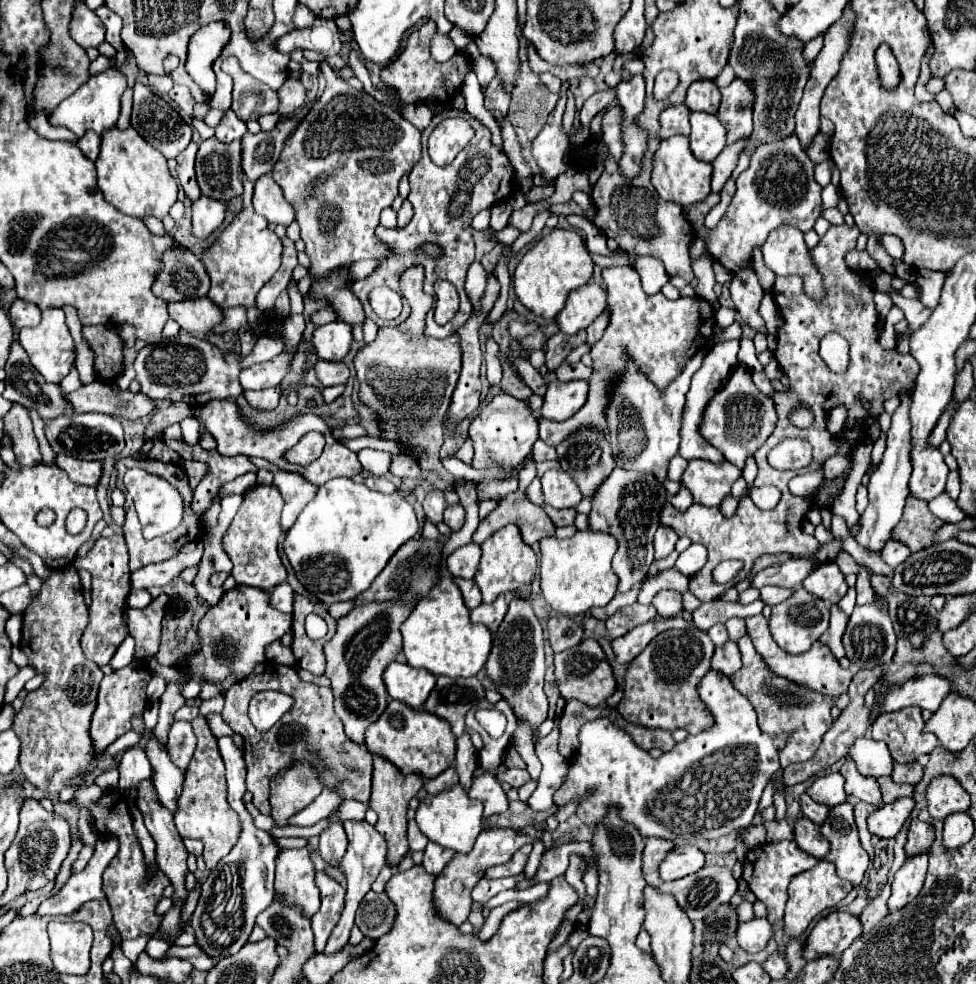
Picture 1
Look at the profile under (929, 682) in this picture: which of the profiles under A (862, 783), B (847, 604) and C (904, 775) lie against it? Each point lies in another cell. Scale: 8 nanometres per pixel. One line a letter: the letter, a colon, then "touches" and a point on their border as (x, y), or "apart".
A: apart
B: apart
C: apart

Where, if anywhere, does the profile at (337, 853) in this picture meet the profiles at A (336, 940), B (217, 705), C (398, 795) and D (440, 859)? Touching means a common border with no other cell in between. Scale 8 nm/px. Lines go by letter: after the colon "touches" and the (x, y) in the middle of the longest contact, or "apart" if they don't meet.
A: touches (347, 845)
B: apart
C: apart
D: apart

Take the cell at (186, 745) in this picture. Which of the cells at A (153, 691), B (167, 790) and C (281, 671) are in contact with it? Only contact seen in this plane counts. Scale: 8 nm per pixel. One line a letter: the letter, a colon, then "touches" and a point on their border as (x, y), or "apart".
A: apart
B: touches (172, 761)
C: apart

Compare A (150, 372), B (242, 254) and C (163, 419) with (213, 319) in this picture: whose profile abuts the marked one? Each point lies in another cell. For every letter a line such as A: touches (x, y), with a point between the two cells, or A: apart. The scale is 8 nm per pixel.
A: touches (192, 335)
B: touches (216, 304)
C: apart

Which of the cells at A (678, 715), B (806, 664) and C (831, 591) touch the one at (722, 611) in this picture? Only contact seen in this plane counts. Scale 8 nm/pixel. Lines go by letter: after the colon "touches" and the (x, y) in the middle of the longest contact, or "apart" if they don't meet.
A: touches (700, 629)
B: touches (752, 615)
C: apart

